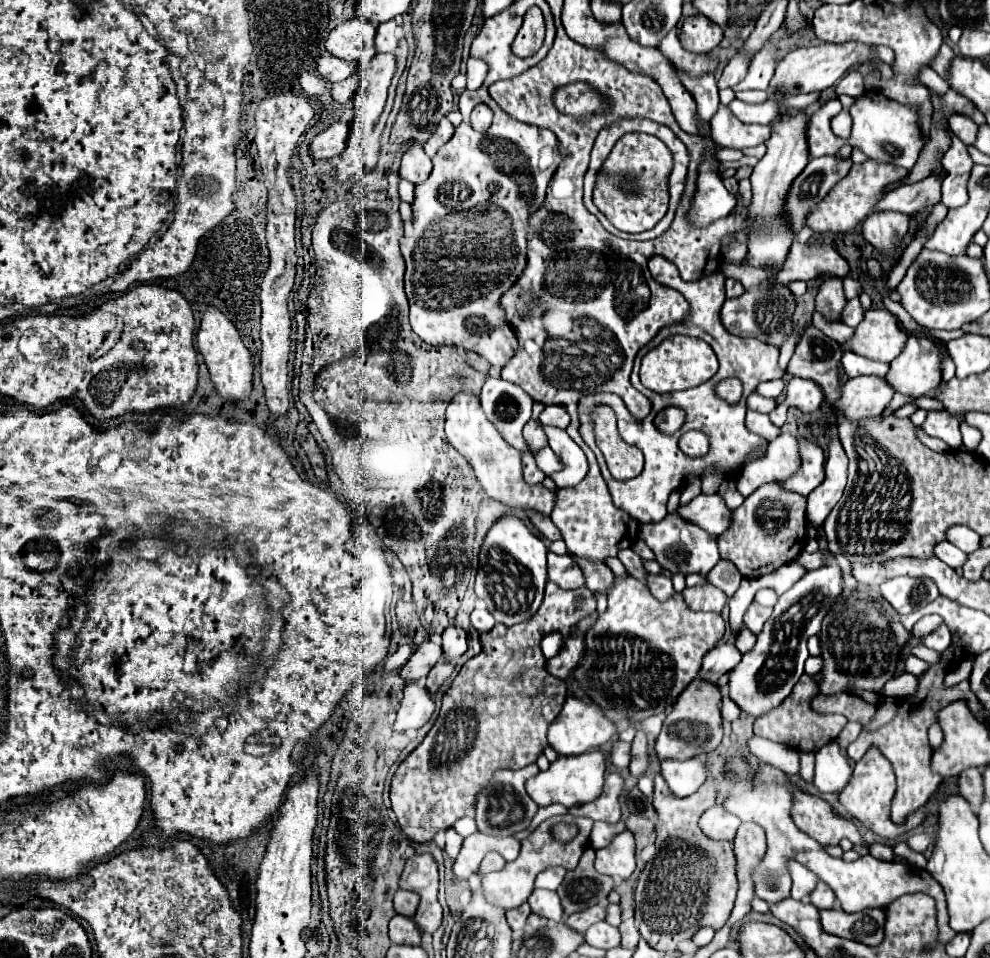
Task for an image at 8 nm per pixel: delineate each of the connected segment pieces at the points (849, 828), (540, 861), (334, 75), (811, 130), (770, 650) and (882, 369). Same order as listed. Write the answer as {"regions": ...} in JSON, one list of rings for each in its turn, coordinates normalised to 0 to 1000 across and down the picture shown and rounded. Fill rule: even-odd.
{"regions":[[[[810,825],[802,827],[800,856],[810,868],[828,881],[844,883],[851,875],[857,875],[863,883],[873,881],[873,875],[869,873],[865,860],[853,852],[846,852],[834,835],[822,829],[814,829]]],[[[576,850],[572,852],[560,852],[560,854],[554,854],[552,858],[547,858],[529,879],[527,879],[527,887],[525,887],[525,894],[515,900],[507,910],[495,910],[491,914],[485,914],[485,925],[487,925],[487,931],[489,931],[489,937],[499,944],[499,946],[505,946],[509,950],[517,950],[517,948],[523,948],[527,946],[535,931],[539,929],[539,919],[541,914],[552,908],[554,904],[570,904],[572,908],[580,908],[586,894],[588,894],[588,887],[590,883],[594,881],[594,873],[596,873],[596,866],[598,866],[598,856],[594,854],[580,854]],[[564,858],[574,858],[574,860],[582,860],[584,862],[584,871],[582,875],[578,875],[576,879],[566,879],[558,873],[558,862],[564,860]]],[[[327,56],[323,63],[321,63],[321,75],[333,84],[333,86],[343,86],[343,84],[349,84],[352,79],[360,77],[362,75],[362,67],[358,65],[349,65],[349,63],[341,63],[337,61],[335,56]]],[[[838,104],[836,109],[828,111],[816,125],[814,132],[814,148],[816,148],[816,159],[818,163],[842,163],[851,146],[844,144],[838,138],[838,125],[851,115],[848,104]]],[[[838,589],[814,597],[812,603],[802,610],[802,614],[786,624],[778,647],[764,664],[764,674],[749,685],[745,695],[737,699],[737,729],[754,745],[768,749],[796,729],[808,704],[812,701],[812,691],[816,685],[814,670],[818,664],[826,662],[830,645],[838,639],[838,633],[844,630],[851,616],[851,595],[846,589]]],[[[853,367],[851,372],[851,382],[853,382],[853,388],[863,395],[863,392],[869,392],[869,390],[885,390],[885,392],[895,392],[899,382],[893,380],[893,378],[887,378],[879,376],[879,374],[871,374],[863,367]]]]}

